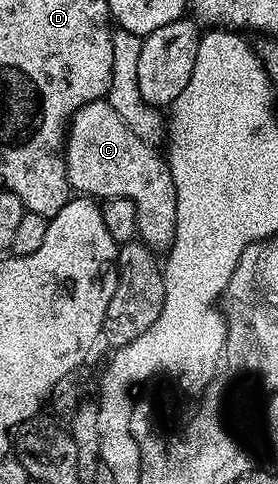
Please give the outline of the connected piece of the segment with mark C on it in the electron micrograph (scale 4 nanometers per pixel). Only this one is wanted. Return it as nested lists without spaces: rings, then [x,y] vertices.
[[[90,101],[81,106],[71,117],[67,127],[65,142],[65,156],[67,158],[67,184],[79,195],[90,195],[95,199],[109,197],[128,197],[137,207],[137,223],[139,224],[138,236],[144,245],[153,251],[170,250],[175,238],[175,220],[177,219],[177,203],[175,202],[175,188],[173,175],[167,165],[166,156],[158,148],[145,139],[133,135],[129,127],[125,127],[125,119],[113,111],[108,101]]]

